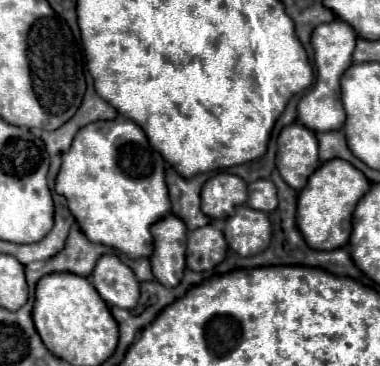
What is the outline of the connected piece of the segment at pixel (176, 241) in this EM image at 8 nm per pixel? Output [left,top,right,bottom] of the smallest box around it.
[152,214,186,288]

